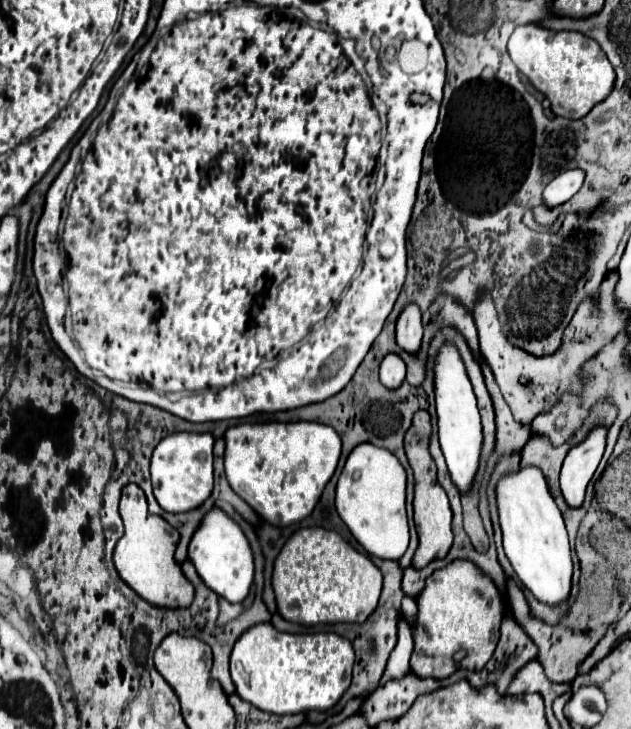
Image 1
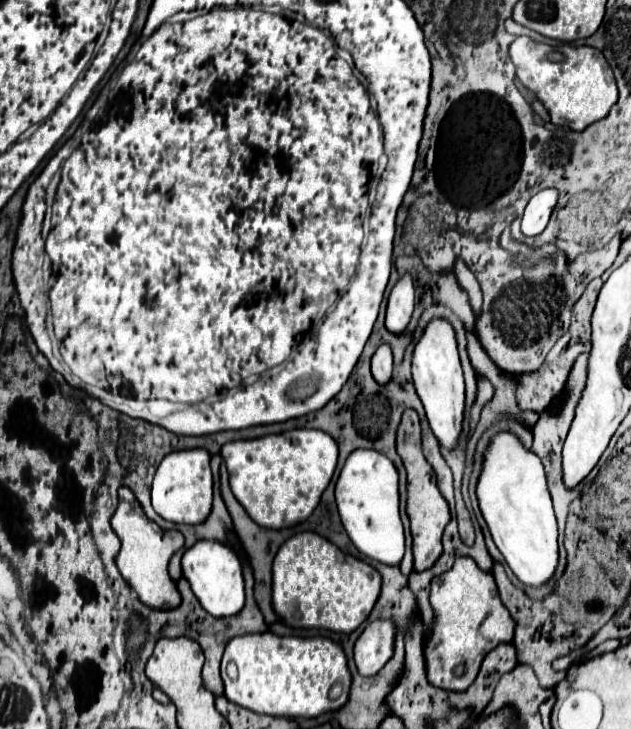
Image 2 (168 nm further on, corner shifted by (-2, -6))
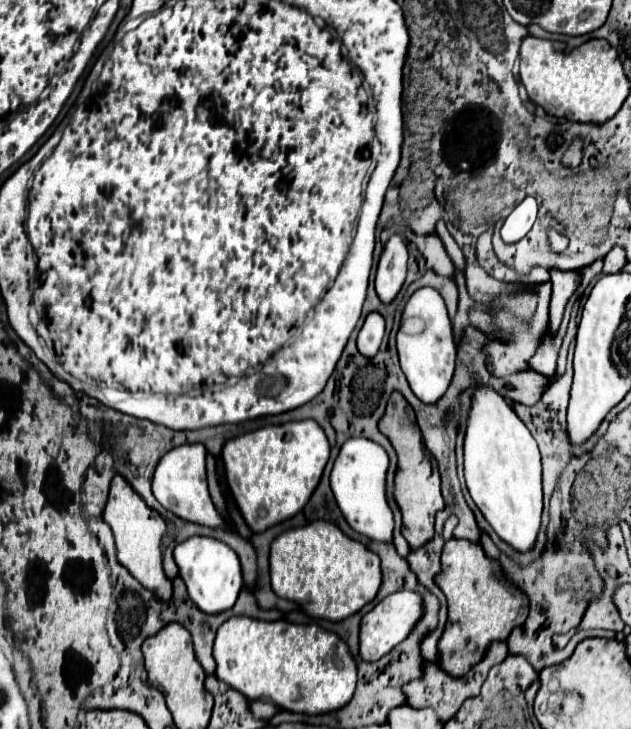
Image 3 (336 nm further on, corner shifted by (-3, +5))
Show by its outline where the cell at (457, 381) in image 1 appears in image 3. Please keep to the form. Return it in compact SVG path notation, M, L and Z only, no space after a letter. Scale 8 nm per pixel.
M421 288L409 298L403 310L401 330L397 334L397 350L399 350L401 368L409 380L413 394L421 402L437 404L451 386L455 372L455 358L457 358L457 344L447 314L447 306L437 290Z

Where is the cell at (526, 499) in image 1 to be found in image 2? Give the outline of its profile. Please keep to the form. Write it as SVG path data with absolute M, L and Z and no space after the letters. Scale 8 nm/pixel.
M510 431L492 435L484 451L482 473L476 483L476 497L490 535L512 573L524 585L538 587L546 583L558 563L558 527L546 487L544 467L538 455L526 449Z

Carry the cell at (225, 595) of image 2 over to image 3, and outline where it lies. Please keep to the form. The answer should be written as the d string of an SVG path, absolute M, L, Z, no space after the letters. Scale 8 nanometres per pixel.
M193 536L181 544L175 546L175 562L179 566L179 576L187 584L189 598L207 614L219 614L237 602L239 590L243 586L243 576L241 576L241 564L235 552L227 548L221 540L209 538L209 536Z

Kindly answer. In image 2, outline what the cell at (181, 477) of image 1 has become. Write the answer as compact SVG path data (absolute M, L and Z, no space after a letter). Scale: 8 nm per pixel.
M188 449L166 455L152 481L152 507L162 519L172 523L198 525L206 521L212 507L210 453L206 449Z

